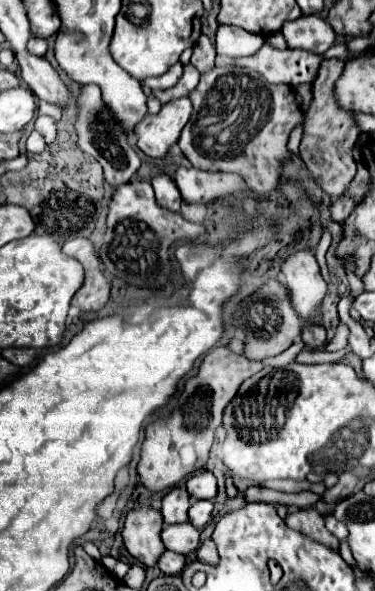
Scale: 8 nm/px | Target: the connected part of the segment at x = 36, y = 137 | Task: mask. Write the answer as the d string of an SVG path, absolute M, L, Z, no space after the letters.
M35 129L29 133L27 137L27 151L29 153L41 153L45 149L45 139L41 137L41 133L37 133Z

